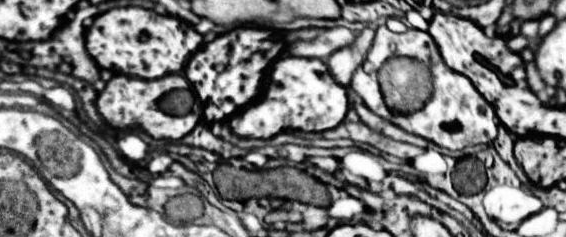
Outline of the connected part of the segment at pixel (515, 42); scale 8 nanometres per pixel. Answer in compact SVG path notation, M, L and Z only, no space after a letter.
M518 35L518 37L510 37L508 39L508 49L512 49L514 53L520 53L524 49L536 49L538 45L538 37L524 37L524 35Z

